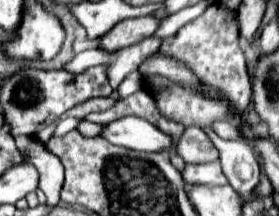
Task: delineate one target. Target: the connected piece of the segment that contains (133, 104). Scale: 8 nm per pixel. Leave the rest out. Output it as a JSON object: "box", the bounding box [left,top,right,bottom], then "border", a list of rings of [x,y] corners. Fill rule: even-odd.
{"box":[86,89,184,141],"border":[[[140,89],[138,93],[126,97],[126,99],[120,99],[114,103],[114,107],[106,109],[106,111],[100,111],[100,113],[90,113],[86,115],[88,121],[92,123],[100,123],[100,125],[106,125],[106,123],[112,123],[114,119],[122,119],[122,117],[128,117],[128,115],[136,115],[136,117],[142,117],[142,119],[148,119],[150,123],[154,123],[158,129],[162,129],[164,133],[168,135],[174,135],[174,139],[178,141],[182,131],[184,131],[184,125],[178,123],[178,121],[172,121],[172,119],[166,119],[156,103],[154,103],[154,97]]]}

